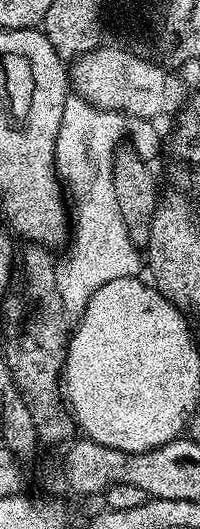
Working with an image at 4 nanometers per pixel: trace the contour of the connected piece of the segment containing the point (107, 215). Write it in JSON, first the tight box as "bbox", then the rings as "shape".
{"bbox":[56,94,159,317],"shape":[[[71,94],[64,102],[63,119],[56,138],[56,166],[75,204],[68,248],[57,263],[56,283],[63,297],[65,313],[70,317],[80,317],[91,296],[103,284],[140,275],[143,258],[127,234],[119,200],[116,199],[114,156],[129,130],[132,148],[145,161],[152,161],[153,153],[157,148],[159,150],[157,126],[157,118],[129,119],[121,112],[99,109],[76,94]]]}

